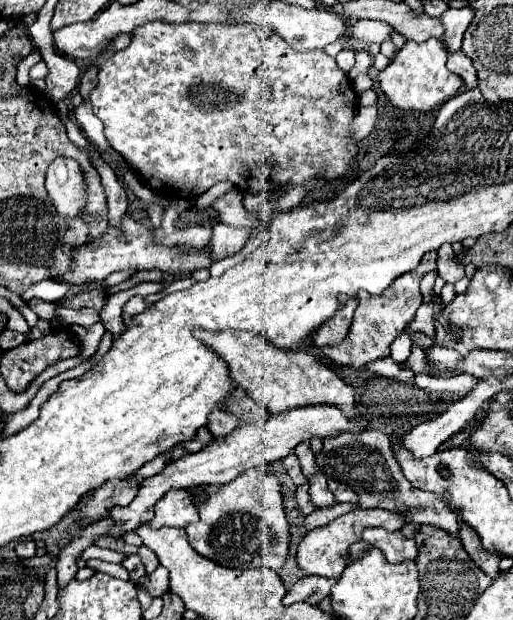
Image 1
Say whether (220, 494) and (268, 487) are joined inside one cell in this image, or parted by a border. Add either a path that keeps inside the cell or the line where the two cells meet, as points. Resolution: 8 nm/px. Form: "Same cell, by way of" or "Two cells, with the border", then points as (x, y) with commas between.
Same cell, by way of (242, 502)

